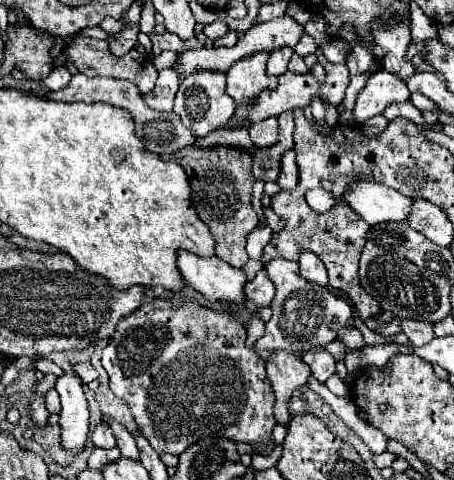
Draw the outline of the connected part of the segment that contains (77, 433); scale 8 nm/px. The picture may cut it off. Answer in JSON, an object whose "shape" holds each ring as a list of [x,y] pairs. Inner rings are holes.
{"shape":[[[63,372],[59,376],[55,390],[61,396],[61,442],[65,448],[77,452],[83,448],[89,432],[89,410],[83,392],[83,380],[73,372]]]}

